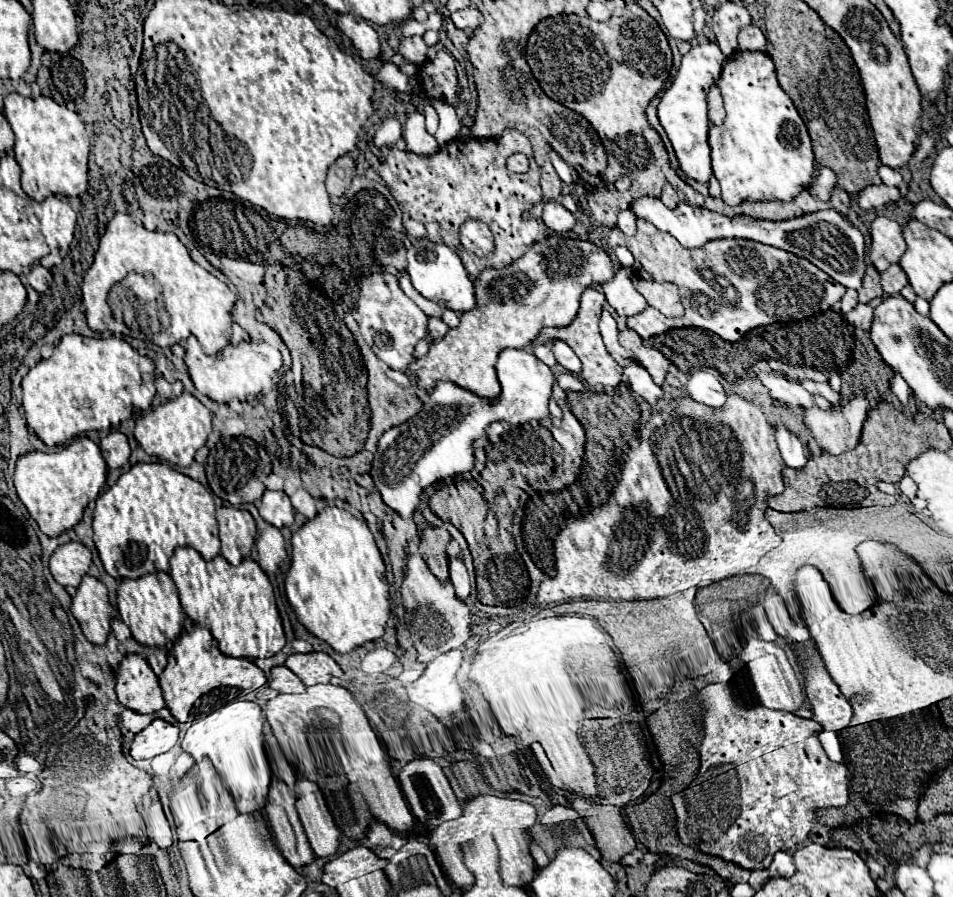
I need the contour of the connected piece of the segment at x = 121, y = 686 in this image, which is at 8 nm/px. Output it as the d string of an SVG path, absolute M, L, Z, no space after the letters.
M126 655L116 675L118 701L136 713L156 713L164 707L158 677L140 655Z

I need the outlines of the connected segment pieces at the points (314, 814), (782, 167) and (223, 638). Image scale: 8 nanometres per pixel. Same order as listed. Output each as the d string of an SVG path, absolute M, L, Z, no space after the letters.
M298 779L296 793L306 793L298 797L296 809L300 815L300 821L304 825L304 831L308 835L308 841L318 857L332 857L338 849L338 837L340 829L336 827L332 813L326 807L324 795L320 787L314 781Z
M732 53L720 77L720 93L726 107L726 121L716 127L710 125L712 171L722 185L722 199L726 205L740 205L744 201L792 201L800 191L808 189L814 175L814 153L808 129L798 115L792 99L782 91L776 69L766 53Z
M178 547L170 557L170 577L180 591L186 615L198 625L206 625L230 657L266 659L276 655L284 643L282 619L276 607L272 583L254 559L244 559L238 567L226 563L222 555L206 561L192 547Z

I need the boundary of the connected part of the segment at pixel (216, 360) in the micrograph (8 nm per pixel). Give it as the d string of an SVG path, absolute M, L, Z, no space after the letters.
M190 335L186 341L184 361L196 389L218 403L230 403L234 397L240 401L258 403L266 395L266 391L270 391L272 377L282 367L280 351L264 341L240 341L236 345L228 343L216 355L206 355L194 335Z

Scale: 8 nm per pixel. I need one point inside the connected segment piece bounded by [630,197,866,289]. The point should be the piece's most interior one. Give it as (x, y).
(810, 236)

